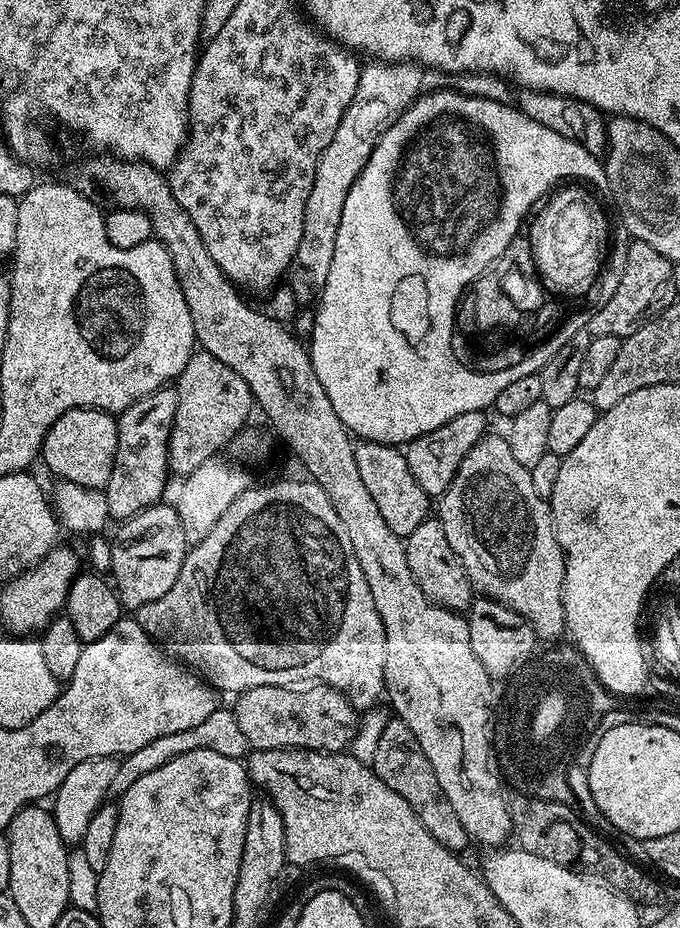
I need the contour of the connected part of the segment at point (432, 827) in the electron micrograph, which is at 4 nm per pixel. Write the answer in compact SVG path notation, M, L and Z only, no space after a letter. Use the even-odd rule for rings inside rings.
M398 718L387 721L370 767L378 774L378 778L382 778L382 782L386 782L386 786L390 786L390 790L394 790L394 794L406 798L406 802L415 810L416 817L428 827L428 833L436 837L445 848L461 850L460 848L470 844L468 831L464 829L462 822L455 818L440 820L442 793L438 786L438 778L434 774L434 766L430 766L426 754L422 754L422 746L418 746L406 722Z

